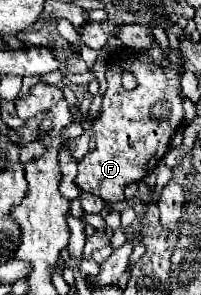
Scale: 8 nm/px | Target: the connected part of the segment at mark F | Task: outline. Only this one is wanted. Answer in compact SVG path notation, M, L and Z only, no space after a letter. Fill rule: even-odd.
M156 44L148 52L138 52L134 60L120 62L114 56L114 62L108 64L108 88L104 94L102 110L92 120L96 148L78 162L78 176L74 180L74 184L82 192L102 196L102 200L106 202L120 202L124 200L124 188L128 184L140 182L160 164L164 150L168 150L172 134L184 120L178 64L162 68L160 60L164 56L168 56L168 50L160 50L160 46ZM124 70L136 76L138 86L134 90L126 90L122 86Z

